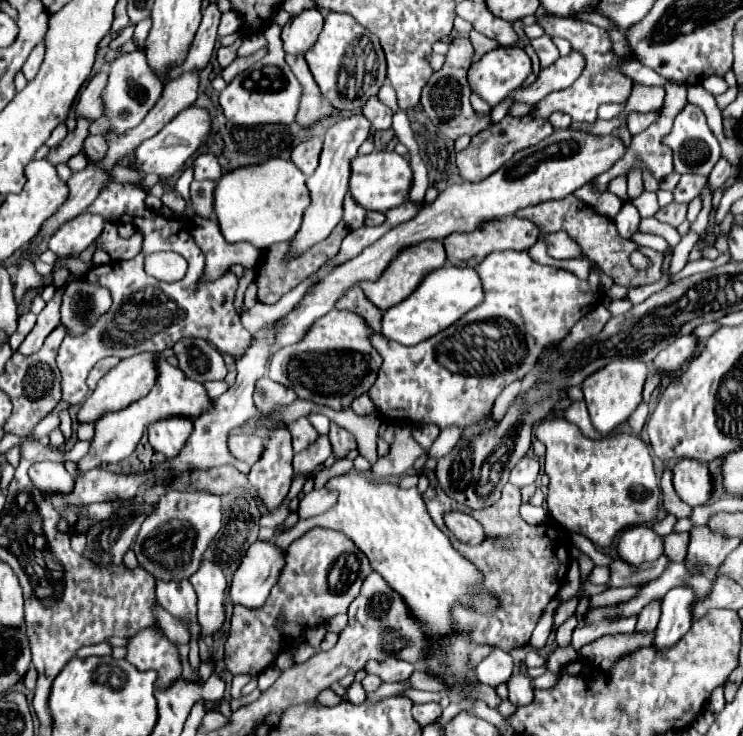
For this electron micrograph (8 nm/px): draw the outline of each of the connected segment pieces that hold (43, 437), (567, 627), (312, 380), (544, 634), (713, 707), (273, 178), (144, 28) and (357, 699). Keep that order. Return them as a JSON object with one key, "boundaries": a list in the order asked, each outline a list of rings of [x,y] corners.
{"boundaries":[[[[61,399],[54,410],[36,425],[31,437],[42,443],[49,441],[50,433],[60,424],[60,412],[69,409],[71,406],[69,402]]],[[[566,619],[556,631],[556,641],[558,645],[568,645],[570,637],[572,637],[572,619]]],[[[332,309],[324,319],[318,319],[310,329],[308,335],[304,335],[302,343],[294,343],[288,347],[282,347],[276,351],[268,365],[268,377],[288,389],[292,389],[298,399],[308,399],[318,405],[326,405],[332,409],[348,409],[352,399],[366,393],[372,383],[376,381],[376,373],[380,369],[380,355],[372,349],[368,337],[372,335],[372,329],[364,323],[362,317],[354,315],[352,311],[338,311]]],[[[554,597],[554,599],[548,603],[548,607],[544,609],[544,613],[542,613],[542,617],[540,617],[534,633],[532,633],[532,639],[530,639],[530,645],[532,645],[534,649],[542,649],[542,647],[544,647],[544,643],[546,643],[550,631],[552,631],[554,613],[556,613],[558,605],[560,605],[560,597]]],[[[720,686],[712,692],[707,708],[710,709],[713,713],[719,713],[722,711],[725,705],[726,701],[724,698],[724,687]]],[[[284,159],[238,167],[222,175],[214,191],[214,213],[224,239],[228,243],[246,241],[256,249],[268,249],[274,243],[292,239],[300,229],[302,213],[310,201],[304,181],[304,173]]],[[[147,18],[141,22],[139,22],[135,26],[135,31],[134,31],[134,39],[138,44],[139,50],[144,52],[144,43],[146,41],[146,37],[148,36],[148,33],[151,29],[152,22],[150,18]]],[[[354,681],[354,683],[348,687],[346,697],[348,697],[348,701],[352,701],[352,703],[364,703],[364,701],[366,701],[366,691],[364,691],[362,683],[356,683],[356,681]]]]}

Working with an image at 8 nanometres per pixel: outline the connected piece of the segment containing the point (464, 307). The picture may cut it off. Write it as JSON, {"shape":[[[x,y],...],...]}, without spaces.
{"shape":[[[444,265],[440,267],[440,271],[430,271],[424,277],[424,283],[420,283],[420,287],[414,291],[414,295],[408,295],[408,299],[400,301],[396,307],[384,311],[382,335],[402,345],[416,345],[458,321],[464,313],[468,313],[482,301],[482,295],[484,293],[480,279],[474,269]]]}

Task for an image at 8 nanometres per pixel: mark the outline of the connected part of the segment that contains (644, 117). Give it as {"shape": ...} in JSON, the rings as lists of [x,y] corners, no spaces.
{"shape":[[[660,111],[630,113],[630,133],[636,135],[636,133],[640,133],[640,131],[646,131],[658,117],[660,117]]]}

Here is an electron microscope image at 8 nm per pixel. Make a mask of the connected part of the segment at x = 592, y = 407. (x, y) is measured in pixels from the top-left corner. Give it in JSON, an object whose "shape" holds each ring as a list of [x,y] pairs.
{"shape":[[[614,361],[602,367],[600,371],[592,373],[588,379],[584,379],[582,393],[596,431],[600,431],[602,435],[608,435],[616,425],[628,421],[630,413],[642,401],[642,387],[644,387],[646,375],[648,375],[648,367],[640,361]]]}

